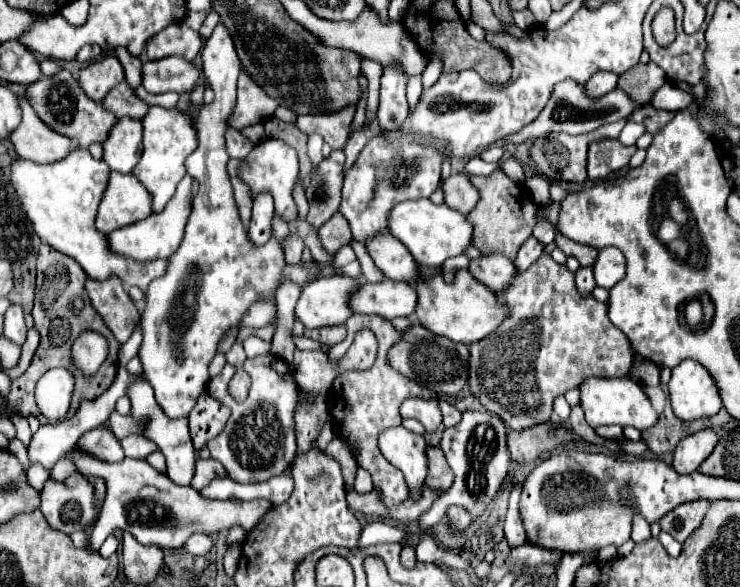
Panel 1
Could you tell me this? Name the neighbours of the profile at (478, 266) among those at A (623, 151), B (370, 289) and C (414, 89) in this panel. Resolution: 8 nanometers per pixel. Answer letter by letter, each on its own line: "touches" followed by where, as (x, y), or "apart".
A: apart
B: apart
C: apart

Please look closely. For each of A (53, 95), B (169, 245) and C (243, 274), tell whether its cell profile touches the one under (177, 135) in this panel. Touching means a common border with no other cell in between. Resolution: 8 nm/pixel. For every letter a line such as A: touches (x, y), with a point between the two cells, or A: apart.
A: apart
B: touches (171, 197)
C: touches (192, 152)

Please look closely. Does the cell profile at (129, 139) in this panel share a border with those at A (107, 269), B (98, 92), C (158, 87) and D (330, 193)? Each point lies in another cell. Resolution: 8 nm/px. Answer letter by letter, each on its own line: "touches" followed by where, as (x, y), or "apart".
A: touches (107, 164)
B: apart
C: apart
D: apart

